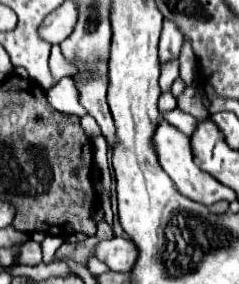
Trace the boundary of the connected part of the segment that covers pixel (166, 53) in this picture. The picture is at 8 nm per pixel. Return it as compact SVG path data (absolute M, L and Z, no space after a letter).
M165 18L163 20L163 30L161 30L161 42L159 42L159 58L161 58L161 62L179 58L181 44L183 44L183 34L177 30L177 26L173 26L173 22L169 22Z

